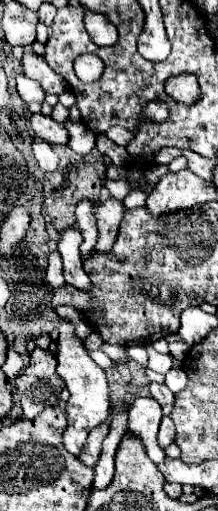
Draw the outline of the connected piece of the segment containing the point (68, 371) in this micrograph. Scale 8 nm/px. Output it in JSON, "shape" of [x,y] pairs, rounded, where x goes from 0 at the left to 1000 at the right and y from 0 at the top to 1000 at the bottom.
{"shape":[[[284,628],[275,636],[275,659],[266,659],[266,734],[303,746],[303,757],[321,765],[321,781],[303,789],[303,820],[312,820],[312,836],[294,840],[284,855],[294,855],[294,875],[330,886],[330,890],[367,890],[376,871],[404,855],[404,847],[459,832],[468,824],[486,824],[486,816],[505,812],[505,793],[495,793],[495,750],[486,750],[486,734],[477,726],[413,703],[404,687],[385,683],[376,667],[339,656],[339,644]]]}

